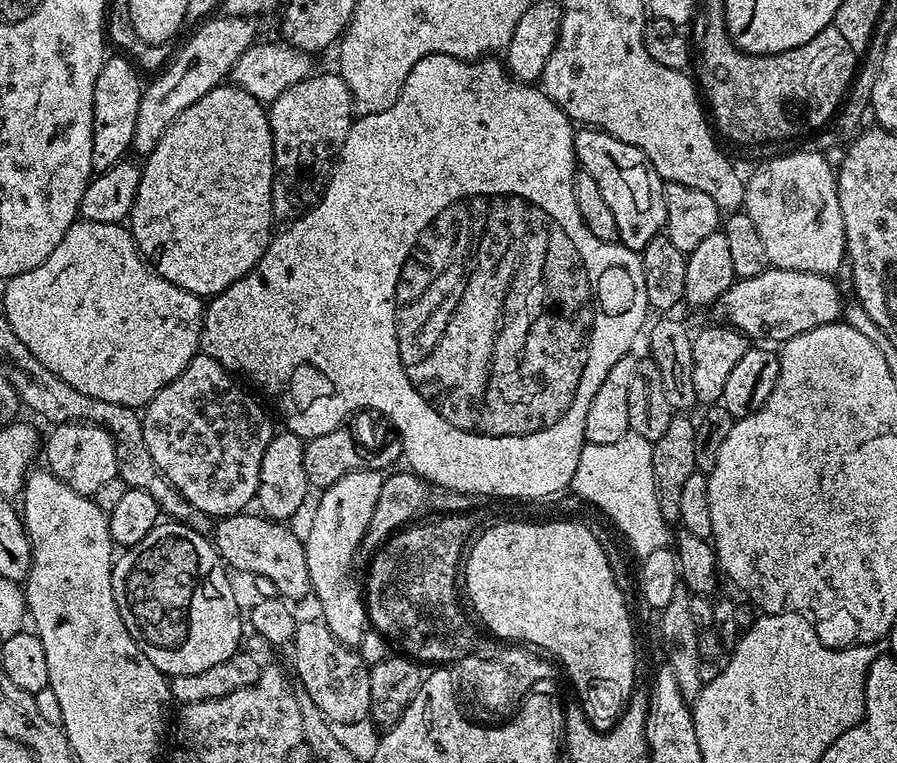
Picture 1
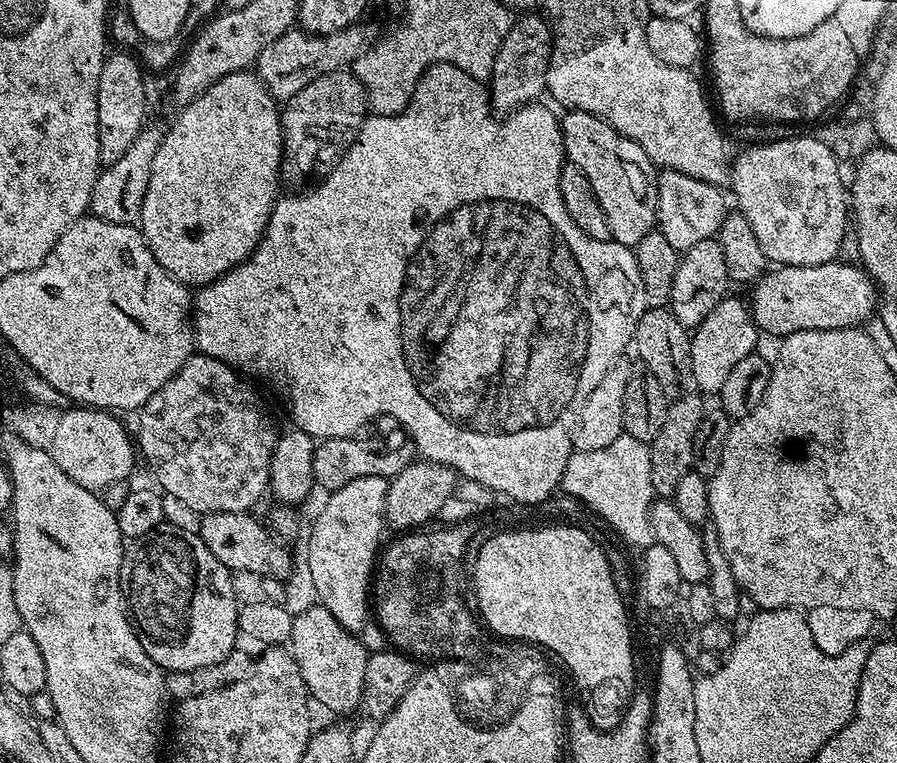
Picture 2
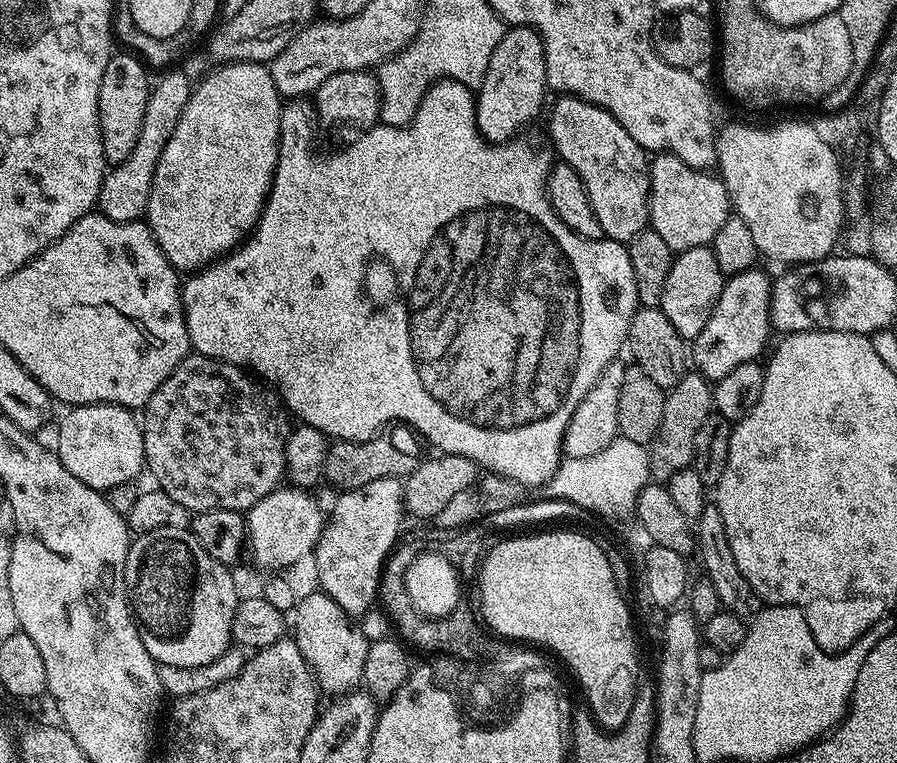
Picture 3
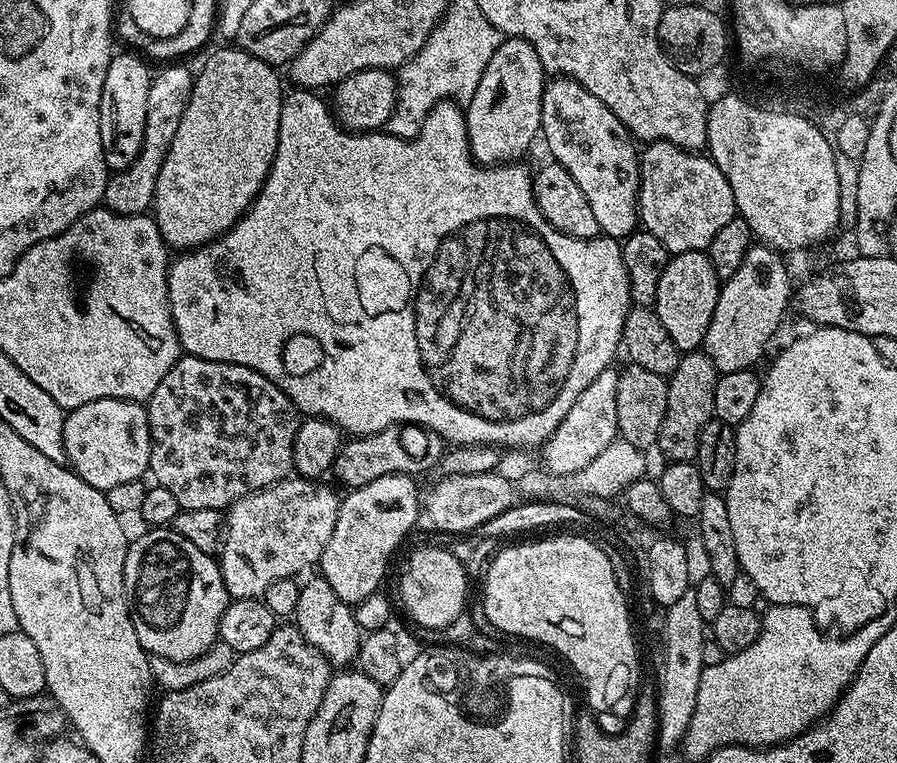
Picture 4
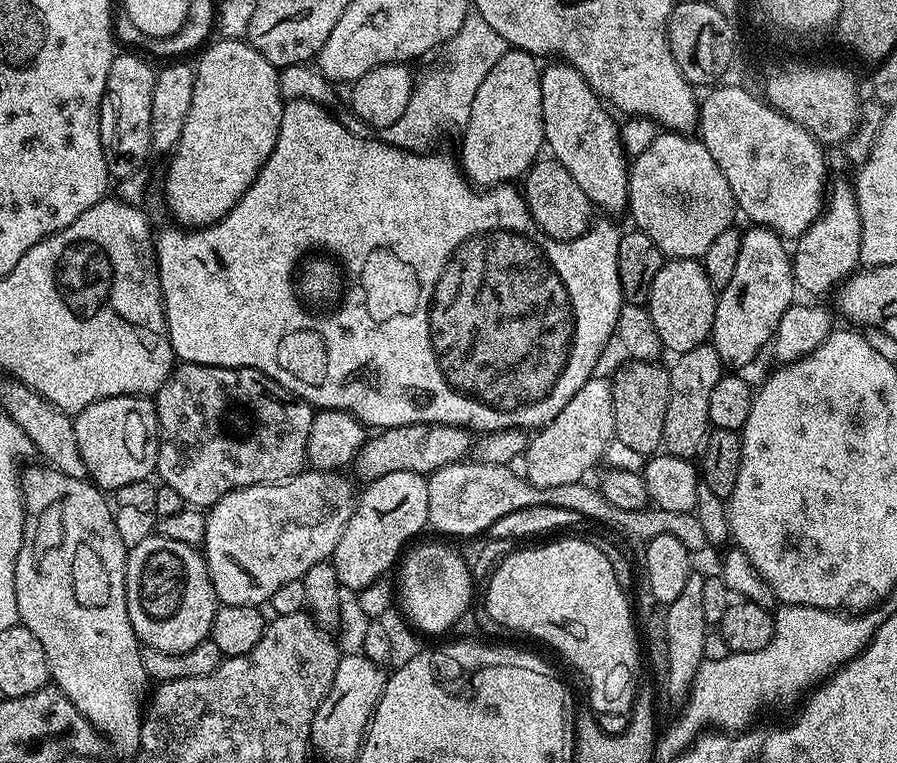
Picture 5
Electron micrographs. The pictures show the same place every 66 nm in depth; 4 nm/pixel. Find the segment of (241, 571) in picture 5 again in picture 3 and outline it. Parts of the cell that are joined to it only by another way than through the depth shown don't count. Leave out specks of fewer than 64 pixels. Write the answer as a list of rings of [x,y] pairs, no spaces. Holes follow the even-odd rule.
[[[295,486],[275,488],[246,513],[246,552],[260,568],[288,570],[291,564],[313,555],[326,523],[325,509],[320,509],[311,491]]]

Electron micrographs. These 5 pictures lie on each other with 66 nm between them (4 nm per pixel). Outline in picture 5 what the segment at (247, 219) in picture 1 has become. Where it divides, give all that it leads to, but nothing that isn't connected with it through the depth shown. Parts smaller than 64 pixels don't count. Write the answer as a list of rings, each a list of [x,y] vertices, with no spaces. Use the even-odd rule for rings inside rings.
[[[213,39],[199,56],[200,61],[194,64],[196,77],[194,98],[190,98],[190,114],[186,114],[186,126],[182,126],[182,138],[171,153],[168,177],[164,180],[164,196],[176,219],[173,221],[188,230],[218,223],[244,197],[276,148],[286,103],[280,95],[280,72],[266,62],[264,55],[254,50],[247,39]]]

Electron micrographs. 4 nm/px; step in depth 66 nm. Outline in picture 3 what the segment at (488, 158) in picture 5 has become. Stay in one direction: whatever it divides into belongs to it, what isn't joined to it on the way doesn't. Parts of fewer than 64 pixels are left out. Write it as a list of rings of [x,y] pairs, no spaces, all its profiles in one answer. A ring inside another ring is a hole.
[[[512,26],[507,29],[490,54],[490,66],[475,93],[476,129],[490,144],[507,144],[519,137],[520,132],[540,112],[544,104],[544,92],[548,88],[546,78],[546,54],[539,32],[532,28]]]

